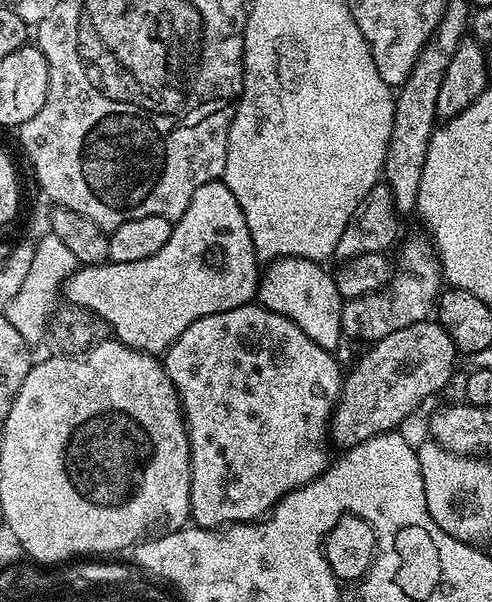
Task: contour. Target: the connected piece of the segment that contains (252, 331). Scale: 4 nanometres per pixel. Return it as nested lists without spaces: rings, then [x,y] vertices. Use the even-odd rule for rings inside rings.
[[[259,303],[239,305],[230,311],[222,311],[214,315],[206,315],[182,335],[170,346],[167,353],[163,354],[162,364],[170,383],[174,383],[177,393],[180,395],[180,407],[184,411],[184,420],[188,427],[188,442],[190,443],[190,511],[191,520],[202,529],[223,529],[226,525],[243,525],[260,520],[261,517],[271,513],[279,501],[290,491],[300,489],[306,483],[310,483],[318,475],[322,475],[330,464],[328,449],[329,421],[333,409],[340,398],[342,371],[340,365],[323,349],[317,338],[306,335],[293,321],[278,315],[274,311],[265,309]]]

